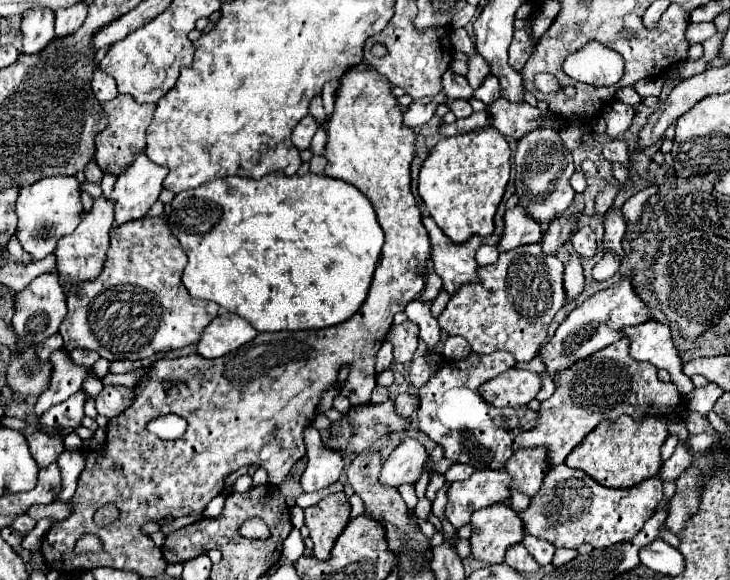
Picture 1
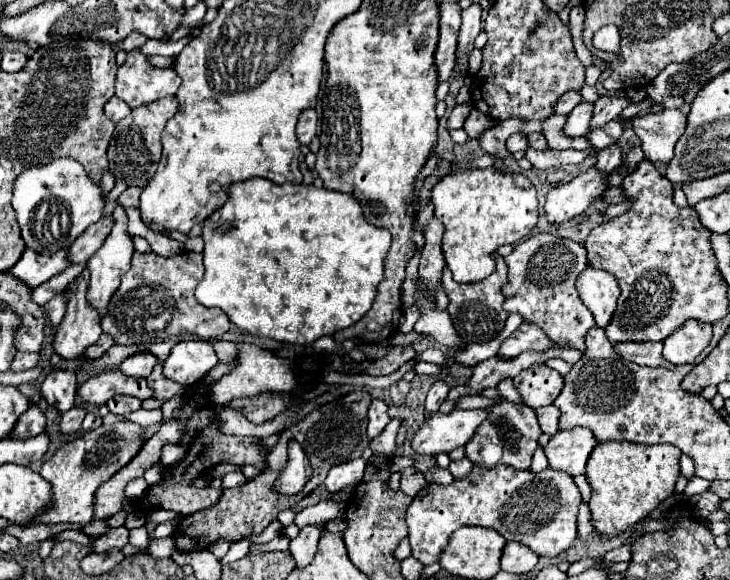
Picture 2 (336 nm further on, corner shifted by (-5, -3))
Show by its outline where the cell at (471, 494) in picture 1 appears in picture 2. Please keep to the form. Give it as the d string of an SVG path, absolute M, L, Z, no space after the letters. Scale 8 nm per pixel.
M474 466L466 478L454 480L450 486L430 484L412 500L406 512L412 556L422 564L438 562L450 536L460 526L484 526L500 532L510 542L514 540L532 548L538 556L556 558L578 536L576 518L580 504L580 490L568 474L558 474L550 468L534 474L510 466L496 466L492 470Z

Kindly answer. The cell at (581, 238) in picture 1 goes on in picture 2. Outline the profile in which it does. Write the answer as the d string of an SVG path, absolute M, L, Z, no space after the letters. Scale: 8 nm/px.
M588 266L576 280L578 294L582 302L590 308L590 312L596 318L596 324L600 328L610 322L612 312L616 308L616 300L620 296L620 288L614 276L610 276L606 270Z

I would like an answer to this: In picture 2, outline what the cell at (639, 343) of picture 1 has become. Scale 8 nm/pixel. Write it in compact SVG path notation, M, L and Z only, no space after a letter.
M686 320L664 340L662 356L674 364L694 364L698 354L710 344L712 326L700 320Z

